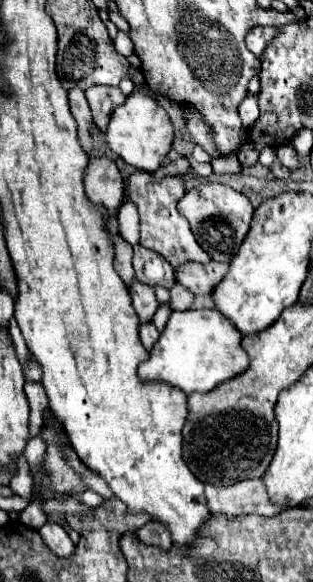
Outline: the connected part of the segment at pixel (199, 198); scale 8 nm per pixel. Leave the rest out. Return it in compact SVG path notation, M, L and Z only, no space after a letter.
M203 184L201 188L187 192L177 204L177 208L187 218L199 246L203 246L203 250L211 256L211 260L217 262L231 262L245 234L249 232L253 216L253 206L249 198L223 184Z

